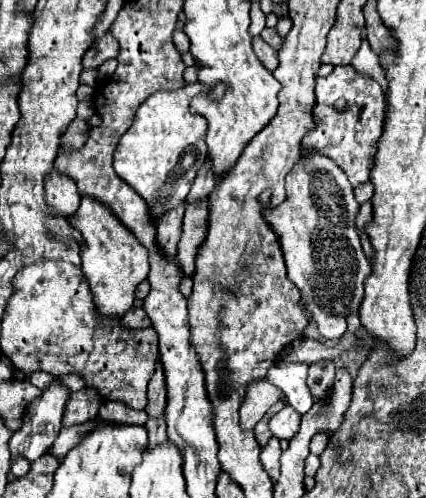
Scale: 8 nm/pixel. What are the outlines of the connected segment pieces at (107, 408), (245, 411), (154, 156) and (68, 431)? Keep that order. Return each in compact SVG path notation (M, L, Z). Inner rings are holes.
M105 401L99 409L99 417L113 423L123 423L123 425L145 425L149 419L145 411L131 409L129 405L117 403L117 401Z
M267 379L255 381L253 387L249 387L249 395L245 395L245 401L241 405L241 427L245 431L253 431L257 421L267 413L267 409L279 399L281 389L271 385Z
M196 81L181 89L157 91L139 107L133 125L115 149L113 169L149 205L155 219L185 201L191 183L207 156L207 119L189 111L191 100L206 89ZM179 163L179 171L173 171Z
M87 421L87 423L81 423L81 425L75 425L75 427L63 427L61 429L61 435L59 439L55 441L55 445L51 447L51 455L55 455L55 459L61 459L67 455L67 451L71 447L75 447L81 439L81 435L85 435L87 431L91 431L95 427L95 421Z

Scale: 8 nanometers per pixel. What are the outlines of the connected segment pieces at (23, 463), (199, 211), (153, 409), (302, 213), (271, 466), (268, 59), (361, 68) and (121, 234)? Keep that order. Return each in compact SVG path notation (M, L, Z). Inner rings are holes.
M13 455L11 457L11 473L15 477L23 477L27 471L29 471L29 461L23 459L23 457L19 457L19 455Z
M207 199L197 205L187 205L183 217L183 235L179 241L177 259L183 267L185 275L193 275L195 271L195 255L197 247L203 243L207 231Z
M157 363L155 375L149 381L149 403L145 407L149 417L161 417L167 405L167 391L165 391L165 379L163 379L163 369Z
M325 155L301 157L287 175L287 201L265 211L267 223L279 235L287 261L287 277L301 291L301 305L311 313L323 339L339 339L347 329L347 315L359 313L363 283L371 263L361 249L355 229L359 203L345 173Z
M275 437L269 439L265 447L261 447L261 463L263 469L269 473L269 477L275 481L279 475L279 457L281 457L281 447Z
M253 37L253 49L255 49L255 55L259 57L259 61L269 71L275 71L275 67L277 67L277 51L271 45L267 45L261 37Z
M363 39L361 47L359 47L359 53L357 53L355 59L351 61L351 67L353 67L355 71L371 77L373 81L377 81L377 83L383 87L383 91L387 89L387 79L385 79L385 73L383 73L381 63L379 63L379 57L371 51L371 47L369 47L369 43L367 43L365 39Z
M81 197L81 207L69 223L83 235L81 271L91 287L97 315L103 319L121 319L133 307L133 293L149 273L149 251L119 223L119 219L91 197Z

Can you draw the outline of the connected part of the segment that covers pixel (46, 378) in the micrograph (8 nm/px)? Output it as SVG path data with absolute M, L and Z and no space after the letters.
M35 371L29 376L29 381L38 387L44 389L51 382L52 375L43 371Z

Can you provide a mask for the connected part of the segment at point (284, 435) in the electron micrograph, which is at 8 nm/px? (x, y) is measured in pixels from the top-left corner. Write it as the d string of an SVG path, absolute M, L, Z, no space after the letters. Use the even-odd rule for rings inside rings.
M287 405L269 419L269 429L277 439L291 439L299 431L299 423L301 423L301 415Z

